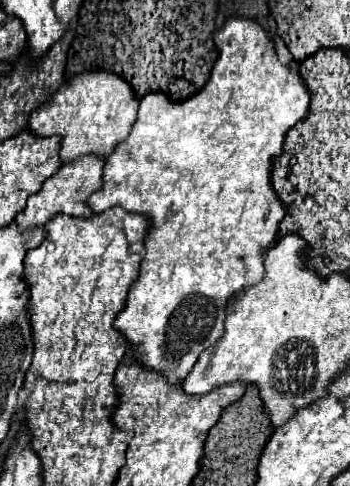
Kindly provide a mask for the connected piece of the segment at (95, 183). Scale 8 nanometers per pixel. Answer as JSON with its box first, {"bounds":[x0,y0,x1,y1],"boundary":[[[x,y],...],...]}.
{"bounds":[16,157,104,231],"boundary":[[[80,157],[70,165],[62,165],[58,169],[58,173],[52,175],[36,195],[30,195],[26,209],[16,215],[18,229],[26,231],[26,229],[44,227],[58,213],[88,219],[92,215],[92,211],[86,205],[86,199],[102,187],[102,167],[104,167],[104,161],[100,157]]]}

